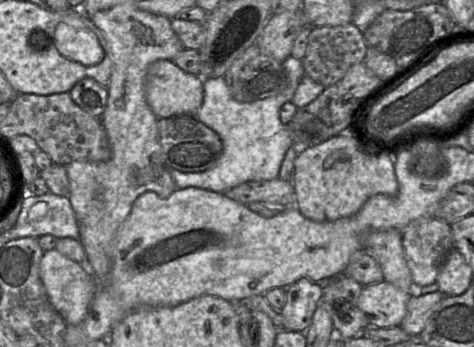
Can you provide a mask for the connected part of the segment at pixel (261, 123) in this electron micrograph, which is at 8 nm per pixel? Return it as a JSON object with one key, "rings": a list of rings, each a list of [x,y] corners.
{"rings":[[[292,55],[283,61],[288,84],[278,95],[254,102],[235,100],[226,85],[224,76],[203,80],[203,103],[195,112],[195,117],[214,130],[223,143],[223,152],[216,165],[203,172],[181,172],[169,168],[176,188],[197,187],[219,193],[247,181],[267,181],[278,178],[280,167],[287,150],[294,144],[292,133],[280,121],[282,105],[291,101],[304,77],[302,61]]]}

